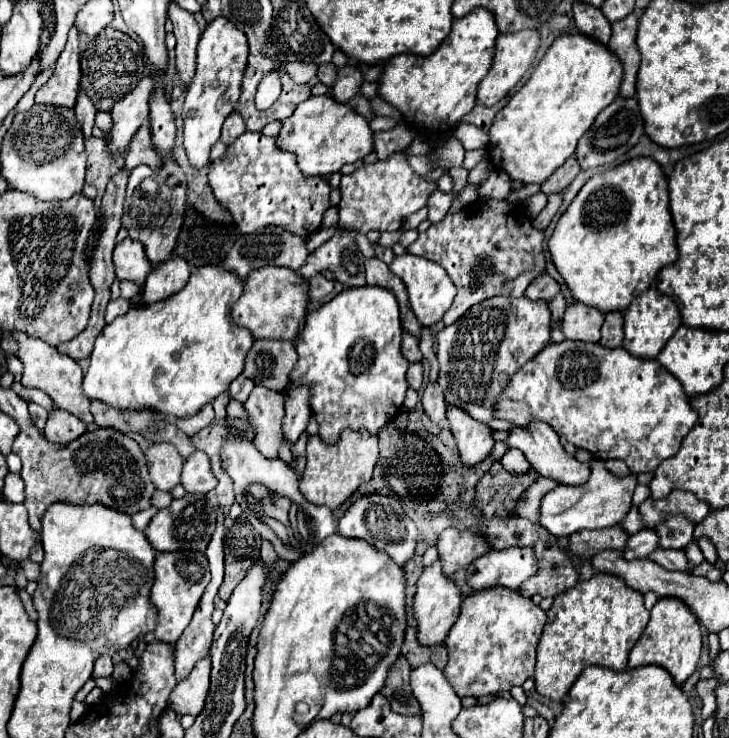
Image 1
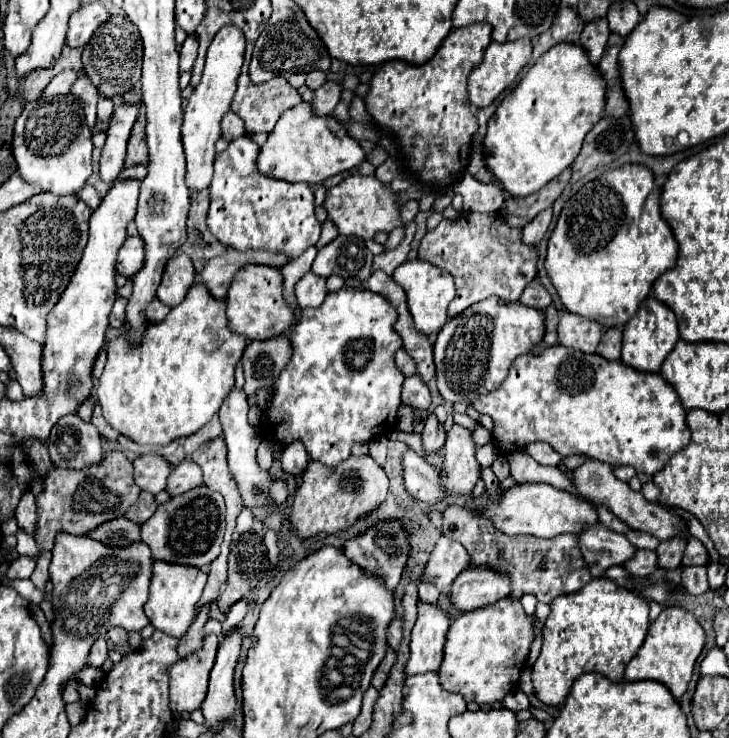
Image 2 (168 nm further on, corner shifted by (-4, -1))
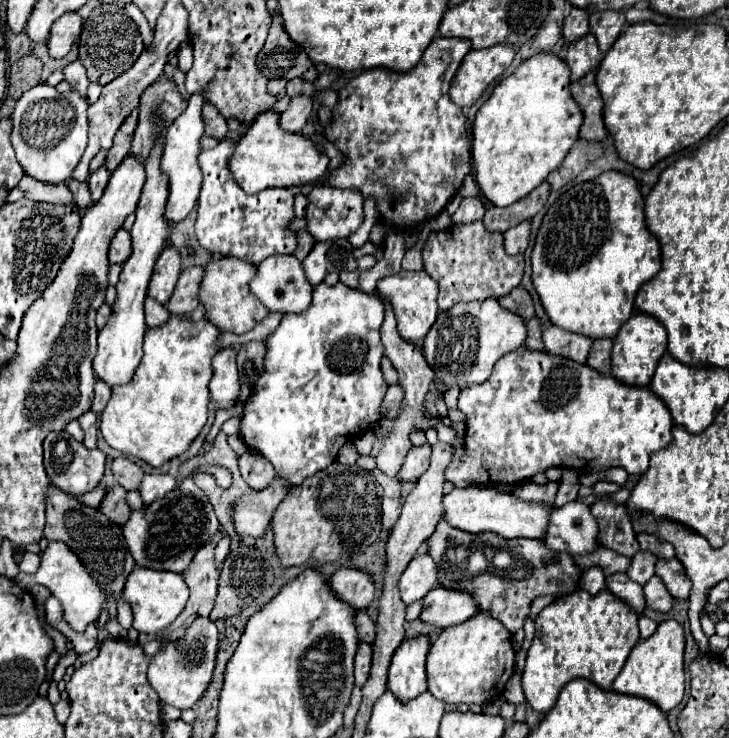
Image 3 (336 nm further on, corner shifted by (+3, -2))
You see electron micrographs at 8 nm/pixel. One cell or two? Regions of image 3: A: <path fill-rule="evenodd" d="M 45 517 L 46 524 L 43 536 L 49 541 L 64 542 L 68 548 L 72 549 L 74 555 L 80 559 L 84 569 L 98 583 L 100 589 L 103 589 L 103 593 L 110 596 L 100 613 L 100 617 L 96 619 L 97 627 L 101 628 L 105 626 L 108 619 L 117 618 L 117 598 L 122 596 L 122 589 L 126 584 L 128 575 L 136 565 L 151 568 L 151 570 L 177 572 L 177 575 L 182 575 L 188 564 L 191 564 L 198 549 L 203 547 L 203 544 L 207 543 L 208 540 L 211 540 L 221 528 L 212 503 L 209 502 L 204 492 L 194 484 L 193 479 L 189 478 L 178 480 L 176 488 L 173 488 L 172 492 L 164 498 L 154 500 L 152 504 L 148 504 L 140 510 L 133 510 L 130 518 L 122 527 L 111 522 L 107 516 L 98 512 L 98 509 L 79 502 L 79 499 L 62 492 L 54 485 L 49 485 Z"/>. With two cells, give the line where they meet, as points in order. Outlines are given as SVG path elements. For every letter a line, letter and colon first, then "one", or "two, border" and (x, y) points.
A: two, border (122, 527), (121, 531), (127, 550), (137, 564)

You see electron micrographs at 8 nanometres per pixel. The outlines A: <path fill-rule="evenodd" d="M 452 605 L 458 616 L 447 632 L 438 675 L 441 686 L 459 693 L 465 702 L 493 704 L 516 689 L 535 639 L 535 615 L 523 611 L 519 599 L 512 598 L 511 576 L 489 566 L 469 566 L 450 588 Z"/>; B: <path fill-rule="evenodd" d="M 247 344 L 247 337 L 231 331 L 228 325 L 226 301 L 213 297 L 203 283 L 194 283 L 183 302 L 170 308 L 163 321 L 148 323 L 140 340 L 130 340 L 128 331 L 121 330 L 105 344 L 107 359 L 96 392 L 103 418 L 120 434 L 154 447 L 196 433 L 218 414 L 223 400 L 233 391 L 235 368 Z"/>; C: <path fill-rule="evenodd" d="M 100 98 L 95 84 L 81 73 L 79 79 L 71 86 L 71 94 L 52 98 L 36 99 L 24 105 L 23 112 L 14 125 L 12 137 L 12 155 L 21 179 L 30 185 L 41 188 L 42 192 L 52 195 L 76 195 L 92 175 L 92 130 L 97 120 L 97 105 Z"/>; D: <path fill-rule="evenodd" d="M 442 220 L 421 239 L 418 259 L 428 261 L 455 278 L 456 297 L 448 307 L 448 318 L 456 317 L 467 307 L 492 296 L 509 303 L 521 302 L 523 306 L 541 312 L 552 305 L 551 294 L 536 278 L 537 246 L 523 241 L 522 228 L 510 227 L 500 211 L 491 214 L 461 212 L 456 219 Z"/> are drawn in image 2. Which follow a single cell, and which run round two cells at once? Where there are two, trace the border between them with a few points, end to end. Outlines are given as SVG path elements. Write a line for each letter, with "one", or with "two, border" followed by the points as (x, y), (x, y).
A: two, border (509, 594), (482, 607), (458, 613)
B: one
C: two, border (71, 94), (81, 103), (86, 125), (91, 130)
D: two, border (536, 278), (522, 290), (518, 298), (519, 301)

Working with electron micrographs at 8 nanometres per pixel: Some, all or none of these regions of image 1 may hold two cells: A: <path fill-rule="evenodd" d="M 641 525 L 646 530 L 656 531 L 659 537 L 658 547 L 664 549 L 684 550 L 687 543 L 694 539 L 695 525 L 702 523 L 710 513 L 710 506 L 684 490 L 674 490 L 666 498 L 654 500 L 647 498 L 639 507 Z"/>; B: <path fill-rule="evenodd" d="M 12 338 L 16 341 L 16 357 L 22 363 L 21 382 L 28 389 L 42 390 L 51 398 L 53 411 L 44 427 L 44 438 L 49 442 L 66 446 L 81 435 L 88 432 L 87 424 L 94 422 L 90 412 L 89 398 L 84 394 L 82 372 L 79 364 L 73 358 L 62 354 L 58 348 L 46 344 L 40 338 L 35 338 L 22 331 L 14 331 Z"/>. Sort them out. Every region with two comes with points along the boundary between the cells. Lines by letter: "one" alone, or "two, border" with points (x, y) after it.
A: two, border (694, 525), (684, 516), (676, 515), (664, 520), (656, 530)
B: two, border (54, 409), (64, 409), (73, 413), (86, 425)

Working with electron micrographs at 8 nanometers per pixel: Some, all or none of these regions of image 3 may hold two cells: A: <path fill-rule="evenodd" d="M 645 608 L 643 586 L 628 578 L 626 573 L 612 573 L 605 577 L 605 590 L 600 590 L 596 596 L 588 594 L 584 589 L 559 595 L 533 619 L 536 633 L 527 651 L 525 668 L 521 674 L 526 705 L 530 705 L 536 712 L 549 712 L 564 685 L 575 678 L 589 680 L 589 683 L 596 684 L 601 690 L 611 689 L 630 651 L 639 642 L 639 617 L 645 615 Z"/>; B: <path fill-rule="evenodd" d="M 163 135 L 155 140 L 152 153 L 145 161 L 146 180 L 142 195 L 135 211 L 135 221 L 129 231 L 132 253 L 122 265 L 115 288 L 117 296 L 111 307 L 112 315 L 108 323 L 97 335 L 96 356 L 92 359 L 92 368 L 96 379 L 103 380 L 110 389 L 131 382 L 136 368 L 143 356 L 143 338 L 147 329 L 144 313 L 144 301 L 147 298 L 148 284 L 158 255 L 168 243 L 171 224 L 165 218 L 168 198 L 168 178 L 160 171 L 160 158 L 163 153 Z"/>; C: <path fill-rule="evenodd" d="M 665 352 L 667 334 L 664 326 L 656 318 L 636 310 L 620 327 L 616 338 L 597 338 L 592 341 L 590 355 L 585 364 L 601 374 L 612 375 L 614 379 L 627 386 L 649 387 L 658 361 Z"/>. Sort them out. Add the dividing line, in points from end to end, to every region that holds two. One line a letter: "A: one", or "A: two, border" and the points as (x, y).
A: two, border (605, 589), (621, 599), (638, 617)
B: one
C: two, border (613, 339), (610, 353), (611, 374)

